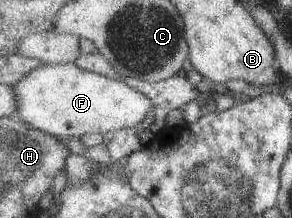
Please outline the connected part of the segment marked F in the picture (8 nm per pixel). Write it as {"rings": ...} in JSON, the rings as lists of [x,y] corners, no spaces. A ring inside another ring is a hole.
{"rings":[[[76,63],[50,64],[32,70],[16,86],[18,112],[16,118],[55,138],[103,134],[122,128],[138,127],[154,110],[154,102],[144,92],[95,72],[82,70]]]}

